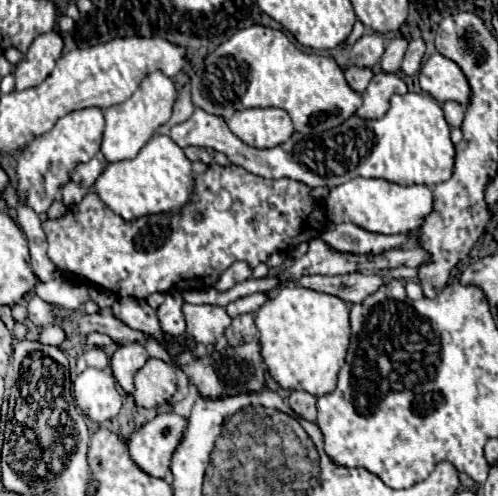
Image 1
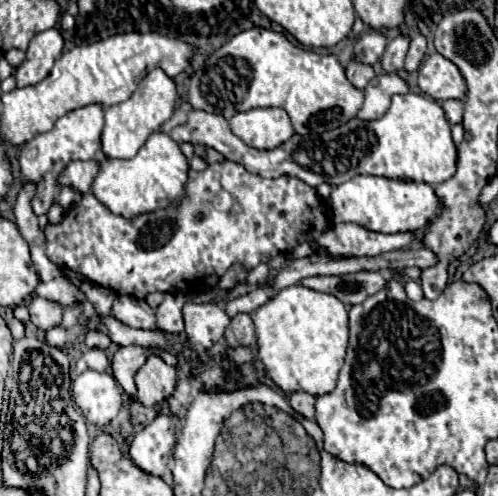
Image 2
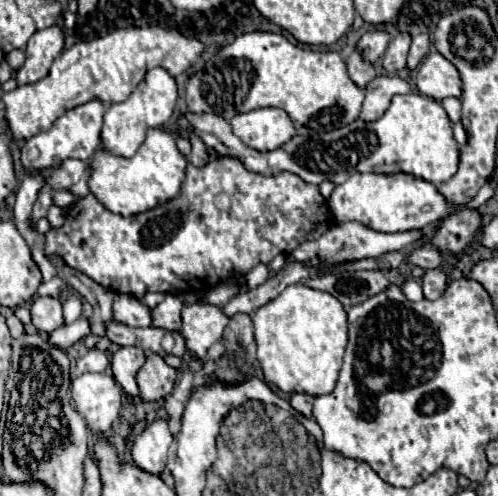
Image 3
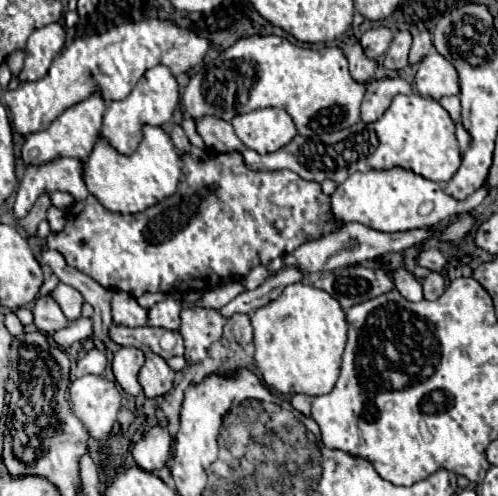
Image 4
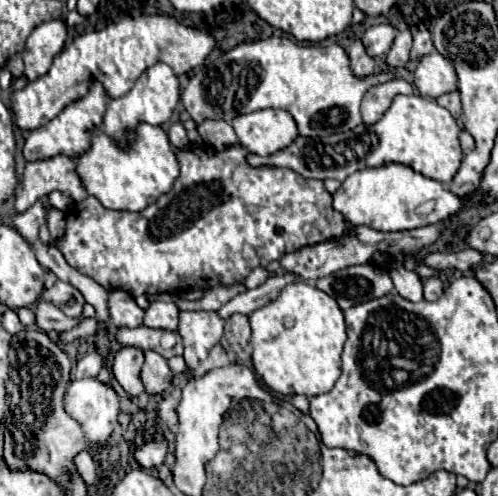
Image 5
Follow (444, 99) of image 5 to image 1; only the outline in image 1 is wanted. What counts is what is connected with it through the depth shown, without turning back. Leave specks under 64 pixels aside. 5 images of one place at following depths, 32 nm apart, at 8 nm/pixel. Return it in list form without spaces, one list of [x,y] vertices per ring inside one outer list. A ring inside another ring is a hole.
[[[446,102],[442,106],[446,122],[450,124],[450,128],[460,128],[462,126],[462,118],[464,118],[464,108],[458,102]]]

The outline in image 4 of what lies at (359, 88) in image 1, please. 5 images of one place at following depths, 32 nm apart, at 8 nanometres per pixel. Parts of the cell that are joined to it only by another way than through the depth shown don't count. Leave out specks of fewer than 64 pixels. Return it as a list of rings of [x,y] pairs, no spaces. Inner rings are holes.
[[[354,44],[354,48],[348,54],[348,64],[350,64],[350,76],[358,84],[366,84],[368,80],[374,78],[374,62],[368,60],[360,48],[360,44]]]

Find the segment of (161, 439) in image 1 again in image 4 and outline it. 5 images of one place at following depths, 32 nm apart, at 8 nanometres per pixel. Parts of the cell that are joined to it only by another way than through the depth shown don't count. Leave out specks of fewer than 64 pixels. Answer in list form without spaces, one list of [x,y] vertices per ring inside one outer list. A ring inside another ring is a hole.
[[[156,424],[148,432],[140,436],[140,440],[132,448],[134,462],[146,470],[146,472],[156,472],[166,466],[168,454],[172,446],[172,436],[166,426]]]

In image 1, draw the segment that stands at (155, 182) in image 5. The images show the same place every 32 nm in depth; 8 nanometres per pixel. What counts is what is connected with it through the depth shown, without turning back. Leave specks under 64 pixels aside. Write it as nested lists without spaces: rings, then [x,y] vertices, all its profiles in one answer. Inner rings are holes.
[[[154,136],[134,160],[122,160],[116,164],[108,164],[106,170],[94,182],[94,192],[104,200],[104,204],[108,204],[124,220],[138,220],[140,216],[150,216],[150,214],[164,214],[164,212],[180,214],[184,206],[192,204],[194,180],[196,180],[196,172],[192,168],[192,162],[186,158],[184,150],[170,136]]]

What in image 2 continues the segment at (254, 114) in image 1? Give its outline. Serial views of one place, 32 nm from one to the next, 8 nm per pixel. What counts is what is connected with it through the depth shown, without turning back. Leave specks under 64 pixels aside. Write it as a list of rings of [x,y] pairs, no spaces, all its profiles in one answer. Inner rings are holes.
[[[254,108],[238,112],[228,124],[242,142],[258,150],[272,150],[294,134],[290,116],[282,108]]]

